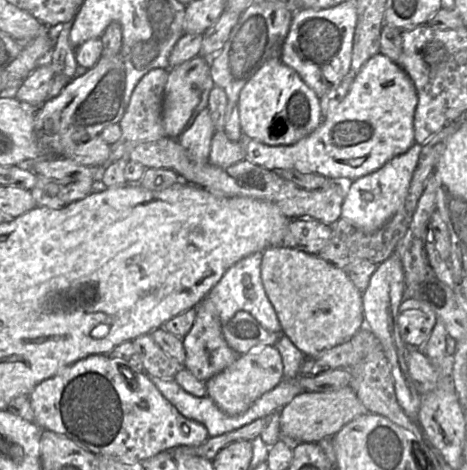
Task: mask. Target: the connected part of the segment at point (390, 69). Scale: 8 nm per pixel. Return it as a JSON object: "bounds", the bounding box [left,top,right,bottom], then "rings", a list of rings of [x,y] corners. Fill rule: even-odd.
{"bounds":[245,53,417,181],"rings":[[[378,53],[363,65],[346,97],[312,134],[289,146],[269,146],[255,139],[245,140],[245,159],[272,171],[295,169],[303,173],[317,173],[331,180],[348,178],[354,181],[379,170],[416,143],[414,115],[417,103],[417,91],[408,74],[395,61]]]}

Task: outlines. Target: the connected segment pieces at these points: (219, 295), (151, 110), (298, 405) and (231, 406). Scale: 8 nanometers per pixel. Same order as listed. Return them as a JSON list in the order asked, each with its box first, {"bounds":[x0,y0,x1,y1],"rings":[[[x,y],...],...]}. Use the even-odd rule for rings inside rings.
[{"bounds":[207,251,281,331],"rings":[[[264,251],[256,252],[236,262],[223,274],[219,282],[208,293],[207,298],[214,303],[222,325],[226,324],[238,311],[246,311],[250,313],[267,331],[281,331],[281,325],[277,314],[268,299],[261,278],[263,253]],[[245,275],[250,276],[250,283],[246,287],[243,284]]]},{"bounds":[107,68,167,163],"rings":[[[155,68],[145,74],[137,83],[129,104],[118,123],[121,129],[121,137],[116,143],[110,145],[110,155],[107,163],[124,161],[129,152],[136,146],[142,143],[154,142],[166,136],[162,123],[162,105],[167,79],[167,69]]]},{"bounds":[279,386,368,449],"rings":[[[347,386],[330,392],[302,392],[279,413],[280,439],[294,449],[299,443],[318,443],[332,437],[353,419],[368,412],[353,389]]]},{"bounds":[207,346,283,416],"rings":[[[264,346],[239,355],[233,364],[207,380],[207,396],[225,414],[237,416],[246,412],[262,395],[278,386],[283,378],[283,361],[279,351],[275,346]]]}]

